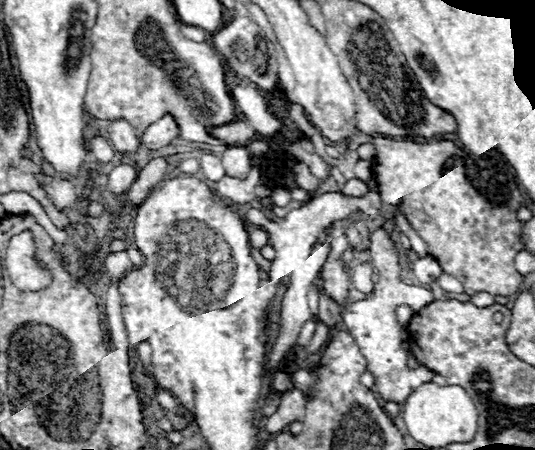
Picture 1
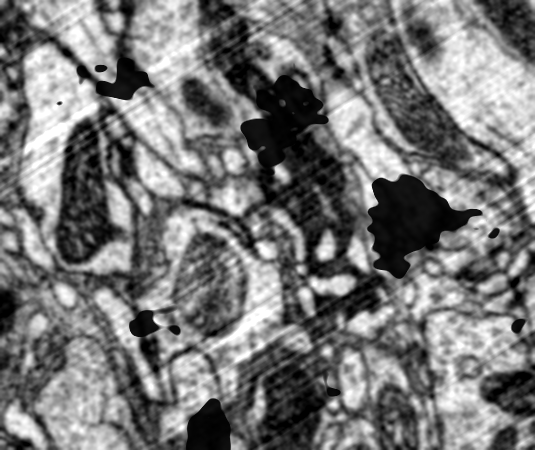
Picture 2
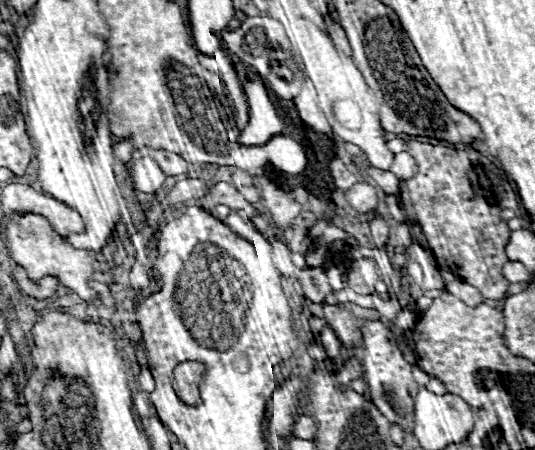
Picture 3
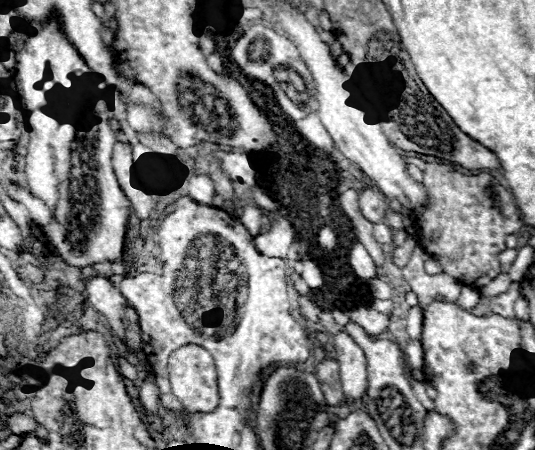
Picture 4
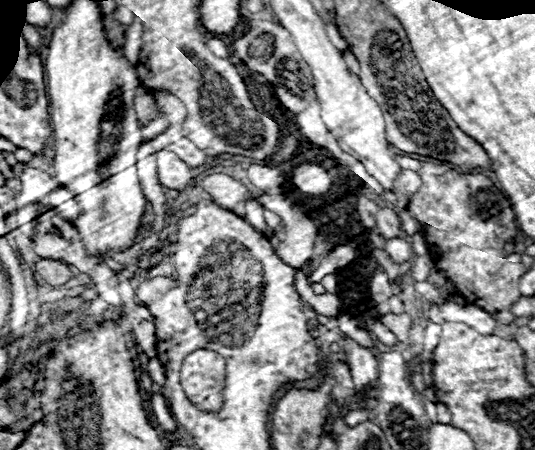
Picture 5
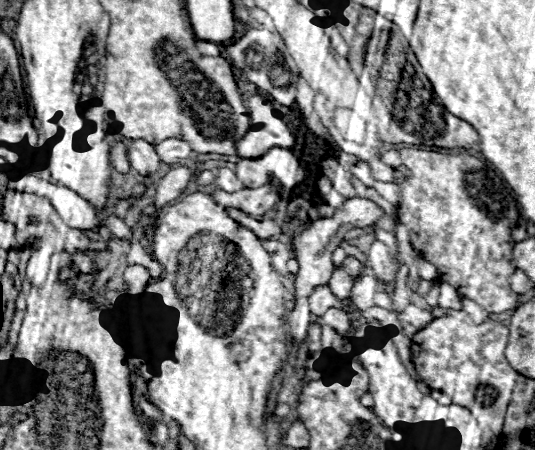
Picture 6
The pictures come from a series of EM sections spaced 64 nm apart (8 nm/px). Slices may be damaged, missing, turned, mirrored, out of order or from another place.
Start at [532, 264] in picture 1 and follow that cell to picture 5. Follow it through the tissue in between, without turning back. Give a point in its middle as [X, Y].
[524, 307]

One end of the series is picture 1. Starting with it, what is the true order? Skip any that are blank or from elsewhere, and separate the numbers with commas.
1, 6, 3, 5, 4, 2

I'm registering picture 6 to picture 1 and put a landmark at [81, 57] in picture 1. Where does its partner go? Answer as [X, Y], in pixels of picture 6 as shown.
[97, 72]

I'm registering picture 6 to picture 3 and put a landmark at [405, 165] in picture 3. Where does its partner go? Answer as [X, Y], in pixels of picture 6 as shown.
[406, 177]

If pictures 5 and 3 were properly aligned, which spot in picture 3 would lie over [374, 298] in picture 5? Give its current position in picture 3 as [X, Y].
[357, 272]

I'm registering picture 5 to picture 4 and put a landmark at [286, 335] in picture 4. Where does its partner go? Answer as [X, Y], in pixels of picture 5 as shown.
[300, 345]

